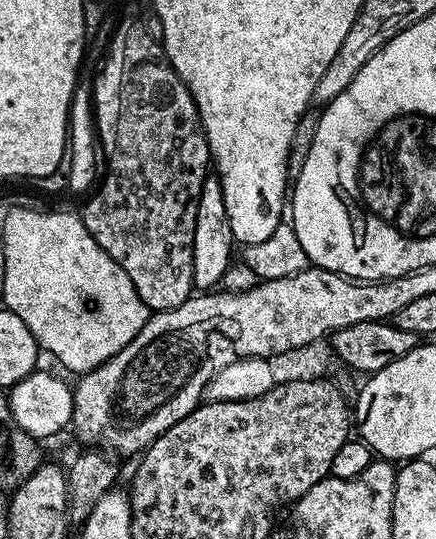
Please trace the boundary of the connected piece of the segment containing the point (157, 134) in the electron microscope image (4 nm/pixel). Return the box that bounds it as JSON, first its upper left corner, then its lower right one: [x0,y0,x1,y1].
[80,17,212,312]

